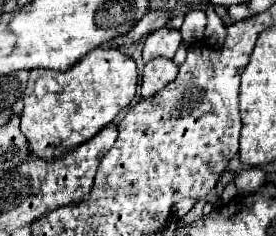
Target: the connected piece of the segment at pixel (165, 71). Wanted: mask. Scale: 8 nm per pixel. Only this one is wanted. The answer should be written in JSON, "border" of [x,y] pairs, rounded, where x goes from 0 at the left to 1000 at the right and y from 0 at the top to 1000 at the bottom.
{"border":[[[554,250],[525,275],[518,292],[518,335],[511,335],[511,411],[554,411],[576,394],[598,360],[634,343],[649,309],[649,284],[620,250]]]}

